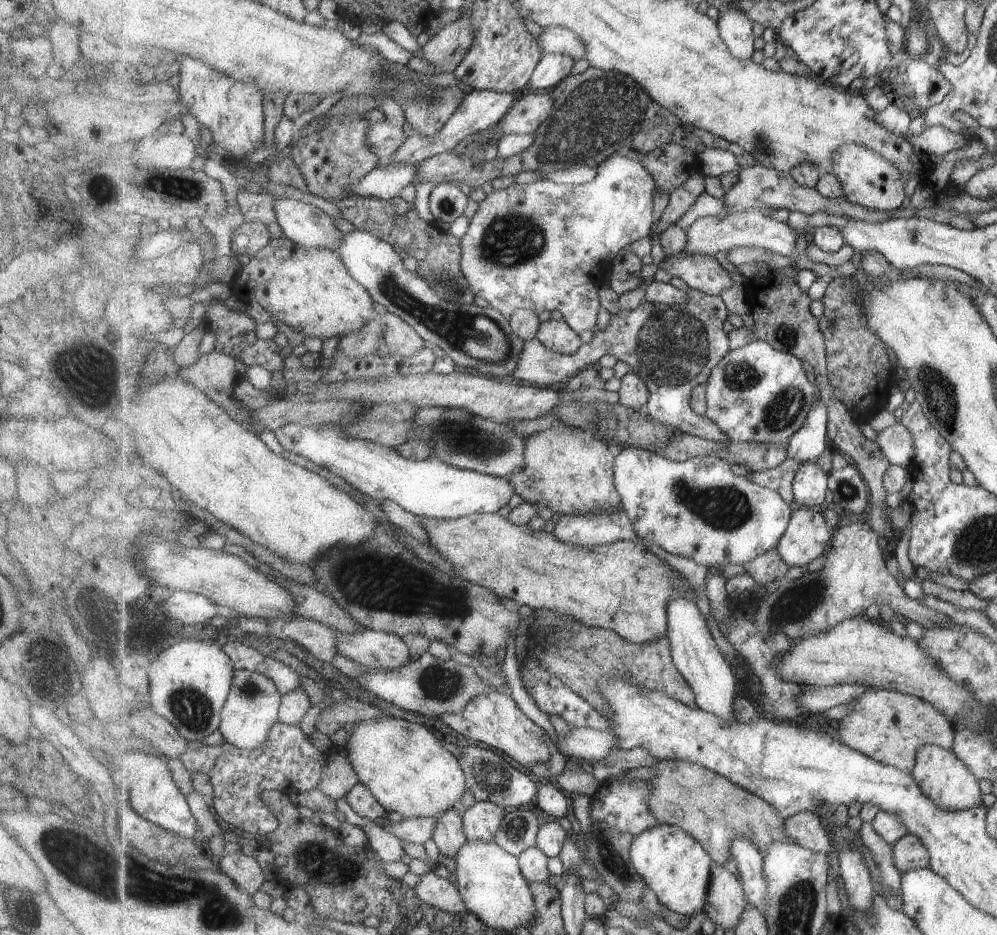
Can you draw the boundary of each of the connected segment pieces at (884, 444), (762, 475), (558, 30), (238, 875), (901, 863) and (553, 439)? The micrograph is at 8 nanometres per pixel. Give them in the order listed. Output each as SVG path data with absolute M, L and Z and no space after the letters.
M896 423L872 437L879 450L883 450L881 454L885 460L889 460L892 465L912 468L915 456L914 436L907 425Z
M787 458L777 468L766 471L755 471L749 473L747 478L754 481L755 484L759 484L759 486L780 492L783 500L793 503L794 480L798 474L798 470L803 468L803 464L805 464L803 460Z
M559 26L541 27L541 32L535 38L539 41L539 48L547 53L569 54L575 60L581 60L587 56L585 42L572 30Z
M236 851L225 854L218 860L218 863L219 868L247 894L253 896L262 890L265 882L263 870L255 858L247 856L245 852Z
M908 833L892 846L895 864L902 873L928 869L931 866L930 849L919 836Z
M561 422L556 427L531 433L525 451L526 467L511 476L511 484L527 502L550 508L560 515L613 514L622 510L615 486L617 452L594 433Z

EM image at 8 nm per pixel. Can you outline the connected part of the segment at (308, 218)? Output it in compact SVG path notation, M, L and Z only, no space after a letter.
M271 198L272 206L276 214L276 220L282 229L283 236L293 244L299 244L305 248L321 248L321 250L338 251L345 233L335 226L333 217L323 212L322 209L312 204L306 204L291 198Z

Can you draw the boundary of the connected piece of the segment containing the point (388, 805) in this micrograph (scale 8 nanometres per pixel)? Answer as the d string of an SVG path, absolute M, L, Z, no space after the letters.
M384 715L357 724L347 724L347 756L359 780L375 795L387 812L398 812L407 818L439 818L445 812L460 808L460 800L467 791L466 772L457 756L453 756L431 730L425 726Z

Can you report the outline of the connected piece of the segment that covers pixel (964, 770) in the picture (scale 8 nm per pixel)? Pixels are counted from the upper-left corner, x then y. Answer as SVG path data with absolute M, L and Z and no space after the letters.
M934 744L919 748L918 759L912 774L922 785L923 792L943 810L967 810L981 806L981 786L979 778L971 772L971 768L959 760L954 750L947 750Z

